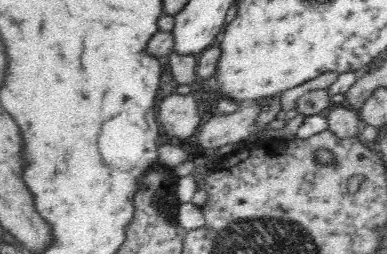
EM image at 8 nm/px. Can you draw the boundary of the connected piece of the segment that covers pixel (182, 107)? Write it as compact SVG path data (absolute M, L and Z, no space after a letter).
M178 93L162 98L156 118L170 135L183 140L196 135L201 122L194 97Z

